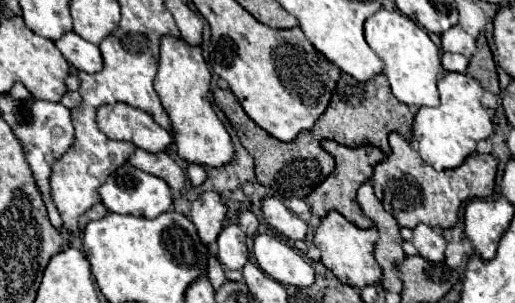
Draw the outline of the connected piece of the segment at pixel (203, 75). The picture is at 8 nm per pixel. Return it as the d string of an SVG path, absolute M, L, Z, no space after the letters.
M161 36L161 58L155 76L155 92L161 98L173 126L173 138L177 142L177 152L187 162L203 166L223 166L233 158L231 136L217 118L209 100L211 72L201 56L199 46L187 44L181 36Z

